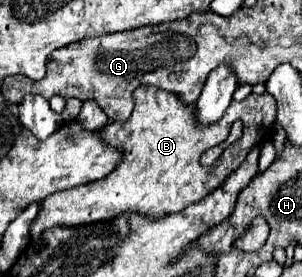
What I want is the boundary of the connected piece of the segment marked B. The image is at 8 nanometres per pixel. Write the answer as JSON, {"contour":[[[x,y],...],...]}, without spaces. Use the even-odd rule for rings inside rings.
{"contour":[[[139,86],[133,94],[135,98],[135,108],[133,114],[129,116],[129,120],[125,122],[111,122],[105,126],[103,130],[103,140],[111,146],[119,146],[123,150],[123,162],[103,180],[91,182],[91,184],[83,184],[71,190],[63,190],[57,194],[51,194],[49,198],[45,198],[45,202],[41,204],[41,212],[35,218],[33,226],[31,226],[31,238],[39,240],[41,232],[53,226],[75,226],[75,224],[89,224],[89,222],[103,222],[109,218],[115,218],[115,214],[121,212],[141,212],[147,216],[165,216],[171,212],[179,212],[183,208],[187,208],[193,202],[199,202],[201,198],[205,198],[211,190],[219,187],[223,181],[245,160],[245,156],[251,152],[251,148],[255,148],[259,142],[263,142],[263,138],[269,138],[269,132],[275,124],[277,118],[277,100],[273,96],[265,94],[249,94],[245,100],[237,102],[233,100],[231,106],[225,110],[221,122],[213,122],[213,124],[201,124],[195,116],[195,108],[191,104],[181,102],[181,98],[173,92],[167,90],[159,90],[153,88],[153,94],[145,94],[145,86]],[[235,120],[243,122],[243,138],[239,138],[237,142],[233,142],[231,146],[225,148],[225,152],[217,158],[217,162],[213,166],[201,166],[199,158],[205,150],[209,150],[211,146],[221,144],[227,134],[229,128]]]}

